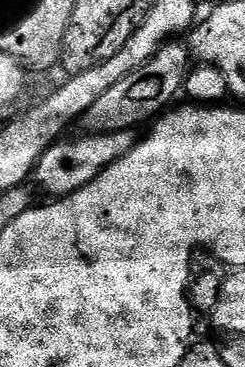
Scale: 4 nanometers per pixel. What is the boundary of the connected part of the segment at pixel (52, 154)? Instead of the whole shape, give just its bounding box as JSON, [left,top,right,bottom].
[35,130,135,196]

